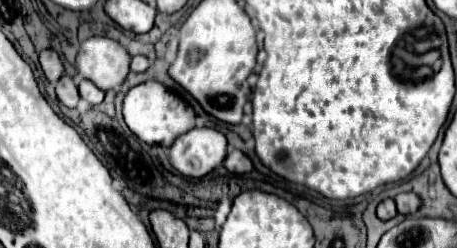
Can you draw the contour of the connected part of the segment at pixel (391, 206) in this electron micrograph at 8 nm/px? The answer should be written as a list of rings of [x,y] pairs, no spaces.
[[[385,199],[377,205],[377,217],[379,219],[393,219],[397,215],[397,209],[395,209],[395,201],[393,199]]]

